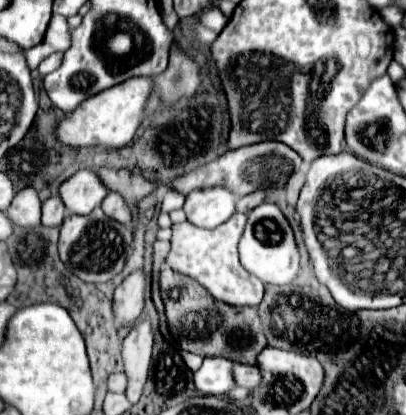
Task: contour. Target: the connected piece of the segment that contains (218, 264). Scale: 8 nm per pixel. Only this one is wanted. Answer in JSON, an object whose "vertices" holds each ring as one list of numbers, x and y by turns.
{"vertices":[[233,214,231,220,225,224,209,230,193,226,191,222,173,224,173,236,171,236,171,250,165,258,165,262,179,274,189,276,197,284,201,284,215,300,221,300,229,306,257,306,263,298,263,282,249,274,239,264,237,254,237,242,243,234,247,222,247,214]]}

